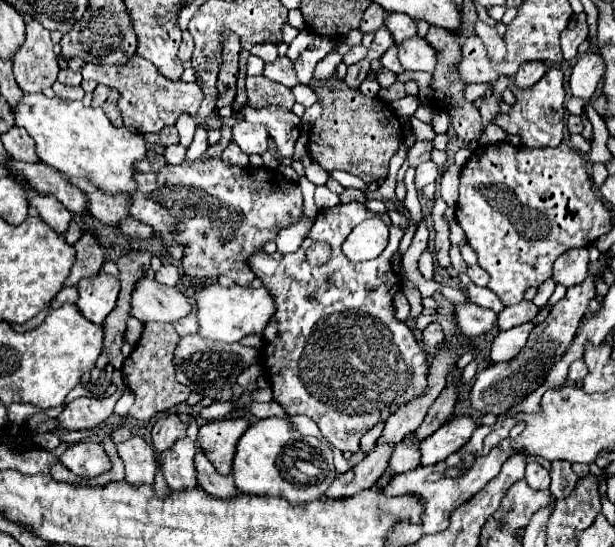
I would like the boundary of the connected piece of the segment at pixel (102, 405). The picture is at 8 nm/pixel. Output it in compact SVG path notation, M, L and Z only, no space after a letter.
M118 389L112 396L106 398L92 396L76 398L66 404L64 412L58 416L58 422L66 430L92 430L112 416L114 404L122 393L123 391Z

